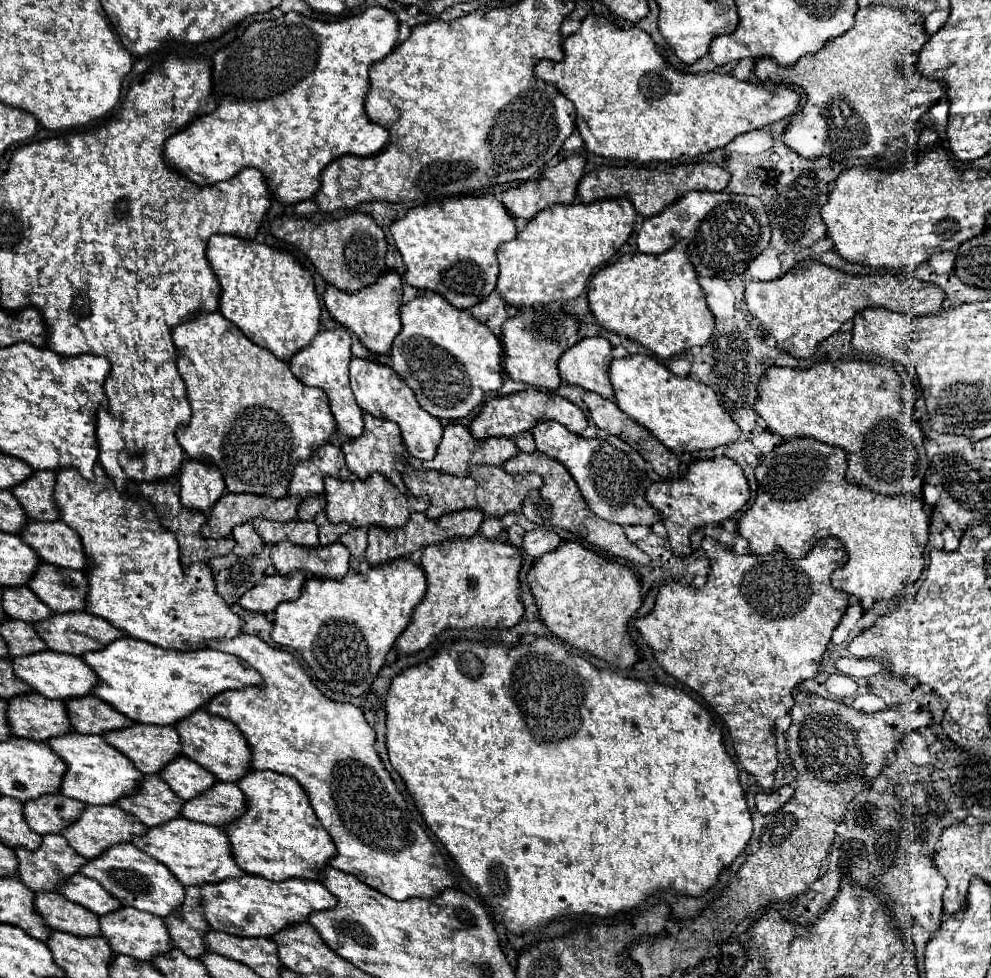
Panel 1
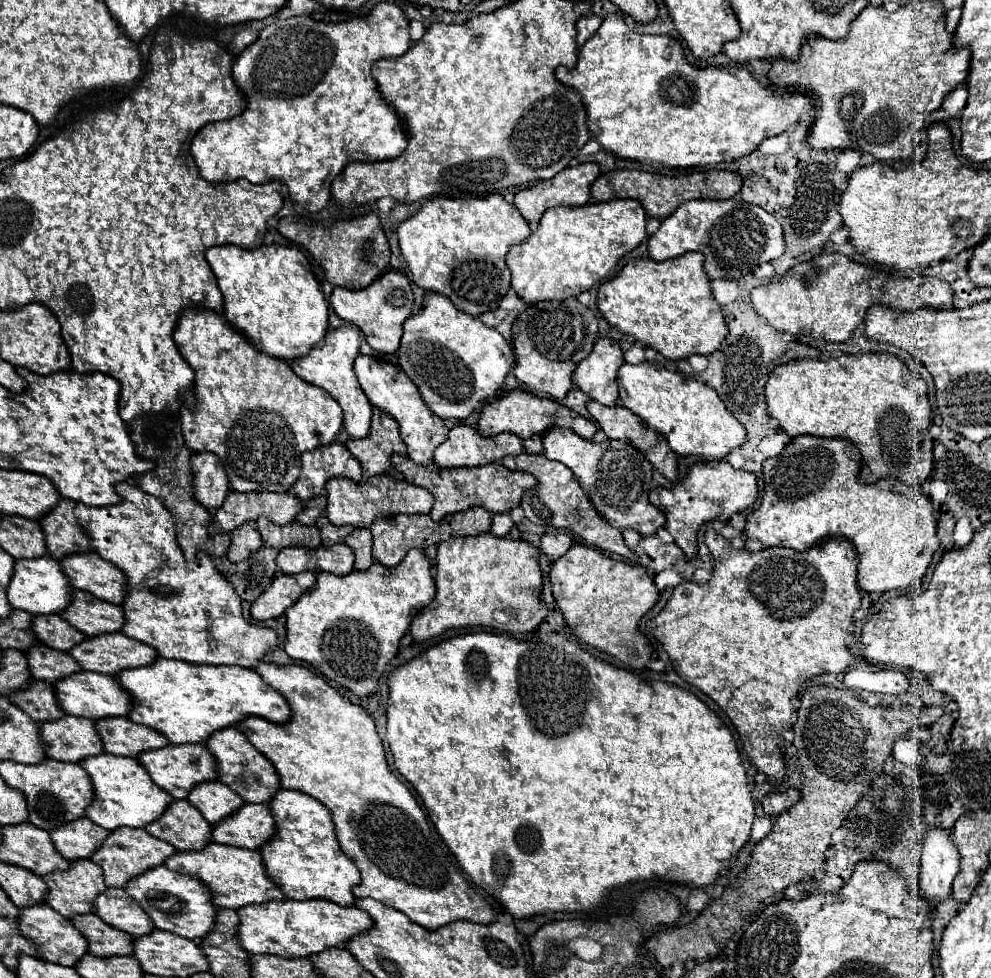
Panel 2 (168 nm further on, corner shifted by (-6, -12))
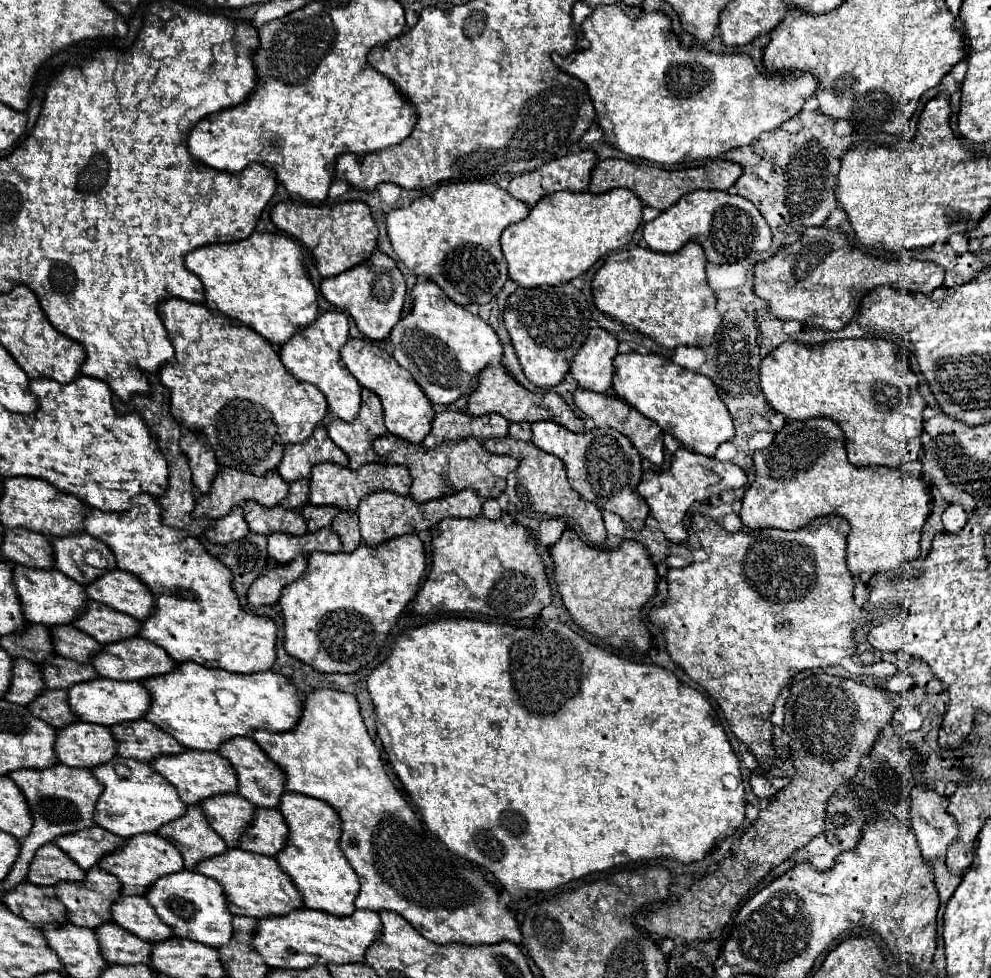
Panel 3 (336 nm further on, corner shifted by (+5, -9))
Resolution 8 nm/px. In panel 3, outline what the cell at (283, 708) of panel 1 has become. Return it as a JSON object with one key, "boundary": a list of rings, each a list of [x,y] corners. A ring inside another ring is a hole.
{"boundary":[[[316,690],[316,692],[310,692],[306,694],[306,702],[304,702],[304,712],[302,712],[302,718],[298,722],[298,726],[290,732],[278,732],[278,734],[272,734],[272,732],[266,732],[266,730],[256,730],[252,734],[252,740],[258,742],[258,746],[286,772],[286,790],[290,792],[298,792],[298,794],[304,794],[304,796],[312,796],[312,798],[320,798],[324,802],[328,802],[342,818],[342,838],[340,838],[340,848],[344,850],[350,866],[354,868],[354,872],[360,876],[360,882],[362,882],[362,888],[360,888],[360,894],[356,896],[356,908],[366,908],[366,910],[374,910],[374,912],[382,912],[382,910],[390,910],[390,912],[396,912],[400,914],[404,920],[408,920],[426,940],[430,942],[436,942],[440,946],[444,944],[466,944],[466,946],[476,946],[476,944],[496,944],[496,942],[512,942],[516,946],[522,944],[522,934],[520,934],[520,924],[514,916],[514,912],[504,906],[500,902],[500,894],[498,890],[486,880],[486,876],[478,870],[472,870],[468,866],[462,866],[460,862],[456,862],[456,858],[452,856],[450,850],[444,850],[442,842],[430,834],[430,840],[428,840],[428,832],[424,832],[424,826],[422,822],[416,818],[414,810],[406,804],[406,800],[402,798],[402,794],[394,788],[392,780],[388,778],[388,774],[384,772],[384,764],[380,760],[380,750],[376,748],[374,740],[370,738],[370,734],[366,732],[366,726],[362,722],[362,716],[360,716],[360,708],[358,708],[358,700],[352,696],[352,694],[346,694],[346,692],[336,692],[336,690]]]}

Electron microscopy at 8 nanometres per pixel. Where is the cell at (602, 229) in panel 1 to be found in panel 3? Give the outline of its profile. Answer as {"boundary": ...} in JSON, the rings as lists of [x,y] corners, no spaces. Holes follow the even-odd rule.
{"boundary":[[[616,188],[612,192],[602,192],[602,194],[590,194],[590,192],[554,192],[544,196],[532,210],[530,214],[512,226],[508,226],[502,234],[502,250],[504,258],[510,266],[508,274],[510,278],[522,286],[522,288],[536,288],[536,286],[556,286],[560,282],[570,282],[572,278],[584,274],[590,266],[594,266],[596,260],[602,256],[624,248],[636,228],[640,226],[642,220],[642,200],[628,188]]]}

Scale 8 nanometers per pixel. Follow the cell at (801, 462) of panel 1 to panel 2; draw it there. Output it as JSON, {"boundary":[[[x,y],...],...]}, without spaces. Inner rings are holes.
{"boundary":[[[811,435],[793,439],[777,457],[771,457],[763,463],[763,499],[761,505],[747,517],[743,533],[747,535],[747,539],[757,539],[765,547],[791,547],[795,551],[805,551],[807,547],[813,547],[823,539],[845,535],[853,541],[859,553],[857,585],[861,591],[887,593],[895,589],[907,589],[911,585],[921,585],[931,557],[939,547],[931,501],[921,487],[909,487],[901,481],[883,479],[873,485],[861,485],[857,479],[859,469],[861,455],[847,439],[827,439]]]}

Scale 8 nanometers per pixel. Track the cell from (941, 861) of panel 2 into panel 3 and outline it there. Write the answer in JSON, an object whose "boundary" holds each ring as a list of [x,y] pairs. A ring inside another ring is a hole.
{"boundary":[[[924,784],[912,790],[912,826],[928,862],[942,858],[948,844],[958,836],[958,824],[946,812],[946,798]]]}

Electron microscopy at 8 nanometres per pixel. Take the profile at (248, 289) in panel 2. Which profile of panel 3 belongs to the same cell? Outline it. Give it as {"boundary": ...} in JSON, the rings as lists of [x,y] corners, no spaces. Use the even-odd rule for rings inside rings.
{"boundary":[[[254,232],[248,240],[206,244],[186,256],[186,266],[196,274],[206,292],[206,306],[234,318],[272,344],[282,346],[292,330],[302,330],[318,316],[316,288],[300,262],[302,248],[284,234]]]}

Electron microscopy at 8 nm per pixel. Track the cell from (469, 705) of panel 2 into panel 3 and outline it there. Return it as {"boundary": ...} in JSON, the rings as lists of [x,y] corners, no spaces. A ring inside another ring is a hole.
{"boundary":[[[438,618],[438,620],[432,620],[430,624],[422,624],[422,626],[416,626],[416,628],[410,628],[406,630],[402,636],[398,636],[390,648],[390,656],[376,668],[372,670],[372,674],[368,676],[368,692],[372,696],[372,702],[374,702],[374,710],[376,710],[376,730],[380,734],[380,740],[382,740],[382,746],[384,750],[388,752],[388,758],[390,758],[390,764],[392,768],[396,770],[396,776],[400,778],[402,786],[406,788],[406,792],[410,794],[410,798],[416,802],[416,806],[420,808],[420,814],[426,822],[426,826],[458,856],[466,858],[466,860],[472,860],[474,864],[478,864],[480,868],[484,868],[486,872],[492,872],[494,878],[500,882],[502,888],[506,888],[510,894],[514,894],[516,898],[520,896],[526,896],[530,890],[536,890],[536,892],[546,892],[546,890],[552,890],[552,888],[558,888],[562,884],[568,884],[572,880],[578,880],[590,872],[602,872],[602,870],[608,870],[612,866],[620,866],[620,864],[626,864],[626,862],[632,862],[632,860],[652,860],[656,856],[666,856],[666,858],[672,858],[672,860],[678,860],[682,864],[690,864],[690,862],[696,862],[696,860],[702,860],[722,838],[728,838],[736,832],[736,828],[742,826],[744,822],[744,808],[746,808],[746,802],[744,802],[744,784],[742,784],[742,774],[740,774],[740,760],[736,760],[736,754],[728,742],[728,736],[714,712],[712,716],[712,706],[708,702],[708,698],[698,692],[696,688],[690,688],[688,684],[682,684],[670,670],[662,668],[662,666],[656,666],[656,664],[638,664],[638,662],[630,662],[630,660],[624,660],[624,658],[618,658],[616,654],[588,642],[584,636],[576,634],[570,626],[562,624],[560,620],[544,620],[542,624],[538,624],[538,628],[530,626],[530,628],[518,628],[518,626],[510,626],[510,624],[490,624],[490,622],[482,622],[482,620],[472,620],[472,618]],[[546,662],[552,662],[552,674],[554,678],[550,676],[550,668],[546,668]],[[550,676],[550,678],[546,678]],[[556,684],[556,686],[554,686]],[[522,816],[522,818],[518,818]]]}

